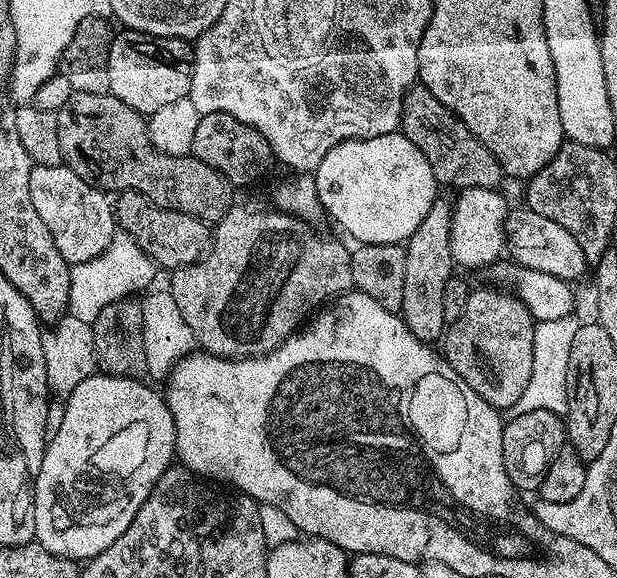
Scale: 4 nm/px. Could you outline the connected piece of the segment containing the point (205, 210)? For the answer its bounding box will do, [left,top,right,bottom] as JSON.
[55,92,236,226]

